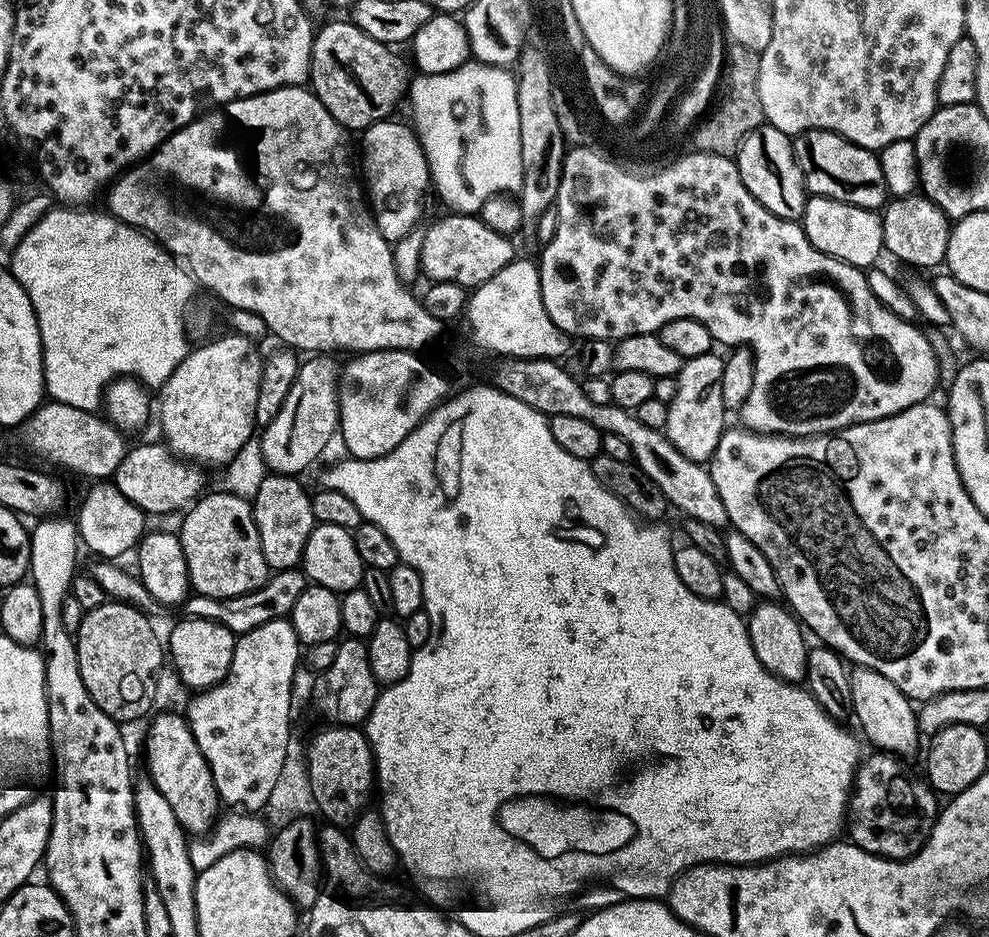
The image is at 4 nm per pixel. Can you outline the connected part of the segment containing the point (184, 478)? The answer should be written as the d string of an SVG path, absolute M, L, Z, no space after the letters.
M166 444L133 445L112 477L120 492L147 515L175 512L189 505L202 491L203 469L175 457Z

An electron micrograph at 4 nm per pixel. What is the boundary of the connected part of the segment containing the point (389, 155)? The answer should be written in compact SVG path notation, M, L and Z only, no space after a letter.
M389 118L363 131L364 180L372 216L379 232L389 243L397 243L416 226L422 214L426 190L431 185L428 160L415 131L407 124Z

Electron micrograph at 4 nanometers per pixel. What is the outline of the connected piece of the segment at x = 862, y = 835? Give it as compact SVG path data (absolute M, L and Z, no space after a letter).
M883 750L865 755L862 763L856 769L854 787L848 798L846 811L846 836L851 843L856 844L862 850L872 848L870 854L885 856L888 860L907 860L913 852L920 849L922 843L922 828L919 824L927 825L936 819L938 815L937 793L930 787L927 779L916 776L908 776L904 769L905 761L901 757Z

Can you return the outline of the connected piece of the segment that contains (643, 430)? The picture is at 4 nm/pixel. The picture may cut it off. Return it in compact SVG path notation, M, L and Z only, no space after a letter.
M636 420L629 429L627 444L631 448L633 461L643 470L644 474L653 479L654 484L666 495L671 507L677 507L685 517L696 518L719 530L728 524L728 515L717 487L714 486L711 471L703 463L682 455L669 442L662 430L644 426L642 422Z

